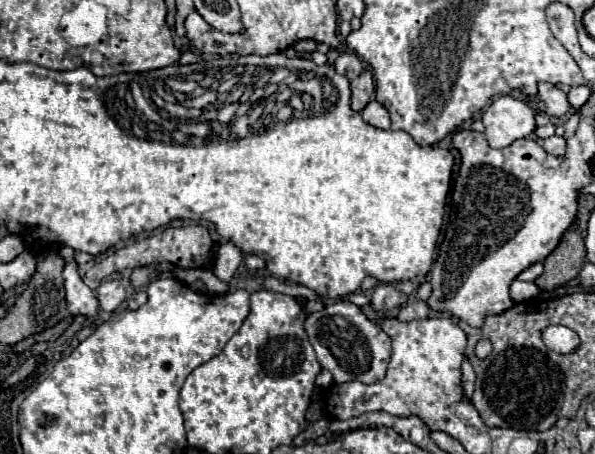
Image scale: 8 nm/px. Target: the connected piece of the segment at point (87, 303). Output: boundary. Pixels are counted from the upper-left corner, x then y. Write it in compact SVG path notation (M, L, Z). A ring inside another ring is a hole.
M60 248L60 254L66 258L66 268L64 268L64 288L66 288L66 304L70 314L80 314L88 320L96 318L100 306L94 296L94 292L82 282L76 270L74 262L74 250L72 248Z

